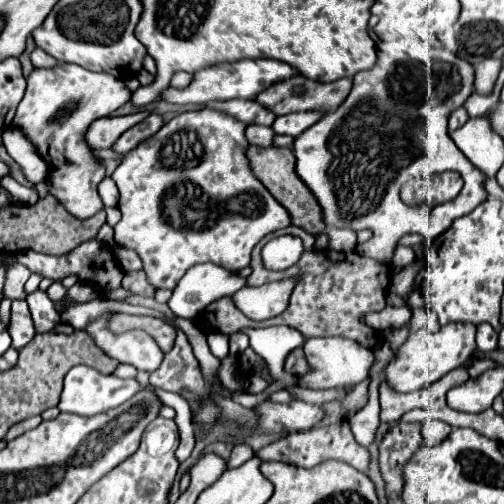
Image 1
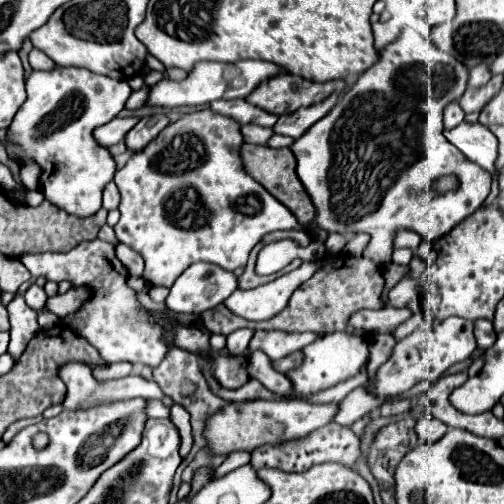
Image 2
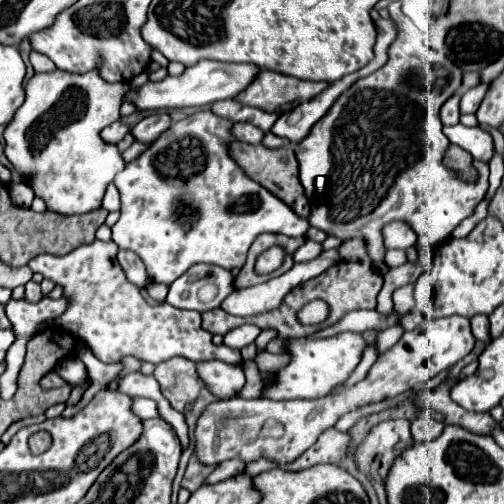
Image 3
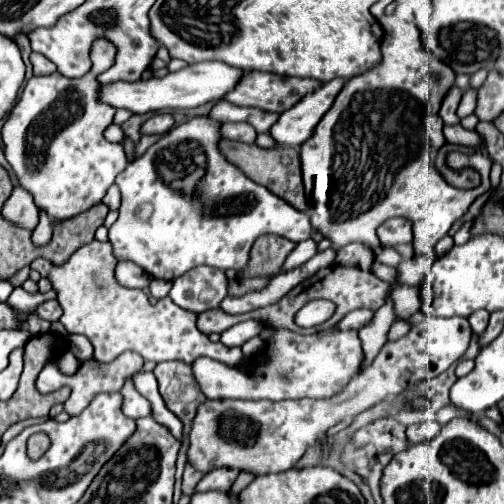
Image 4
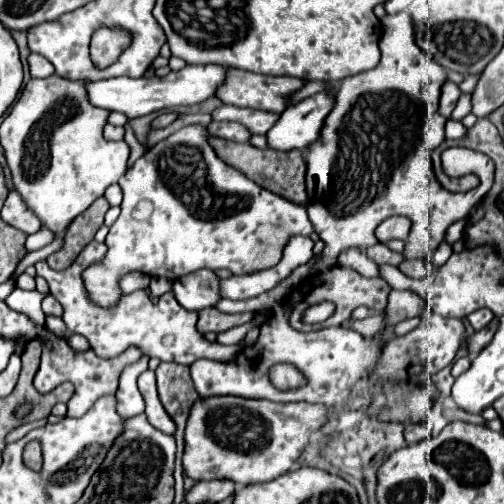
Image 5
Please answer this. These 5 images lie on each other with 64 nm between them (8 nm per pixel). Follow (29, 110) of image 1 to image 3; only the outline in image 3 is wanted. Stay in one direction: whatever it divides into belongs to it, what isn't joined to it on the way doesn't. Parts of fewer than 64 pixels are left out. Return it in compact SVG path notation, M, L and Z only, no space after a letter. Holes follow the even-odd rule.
M96 69L86 74L68 74L56 70L52 74L34 74L28 80L24 88L26 100L4 130L4 152L34 194L46 202L50 212L70 216L100 208L108 184L126 166L118 148L108 146L108 142L100 138L100 132L120 118L120 88L124 88L124 84L108 84L100 80Z

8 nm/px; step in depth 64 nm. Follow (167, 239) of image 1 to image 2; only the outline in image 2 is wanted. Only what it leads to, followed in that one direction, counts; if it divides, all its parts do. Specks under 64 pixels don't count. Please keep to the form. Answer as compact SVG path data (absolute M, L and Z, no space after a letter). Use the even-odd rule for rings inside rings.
M206 108L168 124L168 128L164 128L164 132L160 132L160 136L148 144L148 148L136 152L128 164L116 172L114 182L122 196L122 216L114 226L114 232L118 242L142 254L146 262L144 280L152 286L170 288L176 278L194 262L212 262L230 272L244 268L250 250L264 234L274 230L306 230L284 204L280 204L268 190L264 190L264 186L244 172L240 156L236 156L236 148L240 148L242 142L240 124Z

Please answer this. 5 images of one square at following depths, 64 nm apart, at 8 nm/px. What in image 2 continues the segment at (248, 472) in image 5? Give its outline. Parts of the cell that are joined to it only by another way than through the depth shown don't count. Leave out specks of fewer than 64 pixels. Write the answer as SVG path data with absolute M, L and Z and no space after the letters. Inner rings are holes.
M450 316L446 320L436 320L424 328L416 328L412 334L396 342L388 362L384 362L376 370L372 382L364 384L366 392L376 398L386 398L386 396L398 396L424 380L436 382L446 368L466 360L476 350L476 338L472 330L474 324L458 316ZM282 398L282 400L250 400L250 402L230 402L220 408L214 416L206 420L204 438L208 442L208 454L228 456L232 452L248 452L266 446L266 444L282 444L288 440L300 440L312 434L314 430L330 424L338 414L338 402L312 404L308 400L298 398Z

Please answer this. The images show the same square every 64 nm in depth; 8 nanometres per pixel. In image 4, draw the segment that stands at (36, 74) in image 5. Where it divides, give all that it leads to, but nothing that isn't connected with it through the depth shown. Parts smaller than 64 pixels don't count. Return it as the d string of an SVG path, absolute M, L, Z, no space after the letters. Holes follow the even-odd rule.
M36 52L30 54L30 62L34 66L34 76L46 76L46 74L56 72L56 66L46 56L40 56Z

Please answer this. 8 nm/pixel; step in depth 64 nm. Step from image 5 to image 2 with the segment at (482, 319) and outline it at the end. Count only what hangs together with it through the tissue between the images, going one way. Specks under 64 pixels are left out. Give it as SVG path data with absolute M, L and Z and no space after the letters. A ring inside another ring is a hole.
M476 320L474 322L474 336L476 336L478 346L482 350L490 348L496 342L496 334L494 334L494 328L492 328L490 320Z

